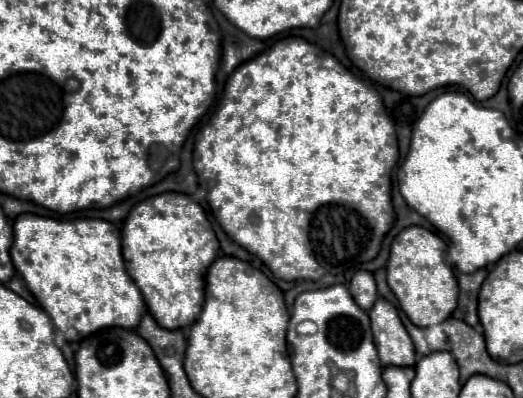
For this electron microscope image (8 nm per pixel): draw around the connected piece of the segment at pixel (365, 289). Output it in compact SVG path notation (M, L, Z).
M356 271L354 277L352 277L350 283L348 283L348 289L350 289L354 301L356 301L364 311L370 311L370 309L372 309L372 303L378 299L376 283L374 283L374 277L372 277L370 271Z

